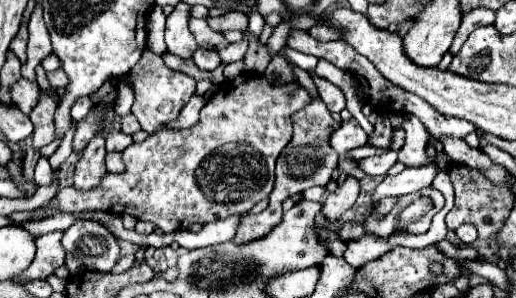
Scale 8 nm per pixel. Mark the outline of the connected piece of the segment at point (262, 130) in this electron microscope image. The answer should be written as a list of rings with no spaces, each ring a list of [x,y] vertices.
[[[243,73],[233,81],[225,81],[201,109],[197,125],[189,129],[157,129],[143,143],[133,143],[123,151],[125,171],[107,173],[103,181],[89,191],[75,189],[73,185],[61,187],[59,193],[43,207],[59,209],[59,213],[77,213],[101,209],[123,215],[127,207],[139,209],[139,221],[151,221],[161,231],[173,233],[187,229],[193,223],[211,223],[229,215],[247,213],[257,201],[265,199],[275,183],[275,161],[283,147],[291,141],[291,115],[309,103],[309,93],[299,83],[271,85],[263,75]]]

